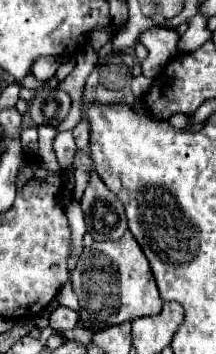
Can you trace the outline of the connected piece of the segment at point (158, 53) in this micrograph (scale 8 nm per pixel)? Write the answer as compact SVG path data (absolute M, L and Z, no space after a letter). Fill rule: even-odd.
M152 27L138 35L138 41L148 49L148 57L142 61L142 75L154 79L172 55L178 53L178 33L166 27Z

